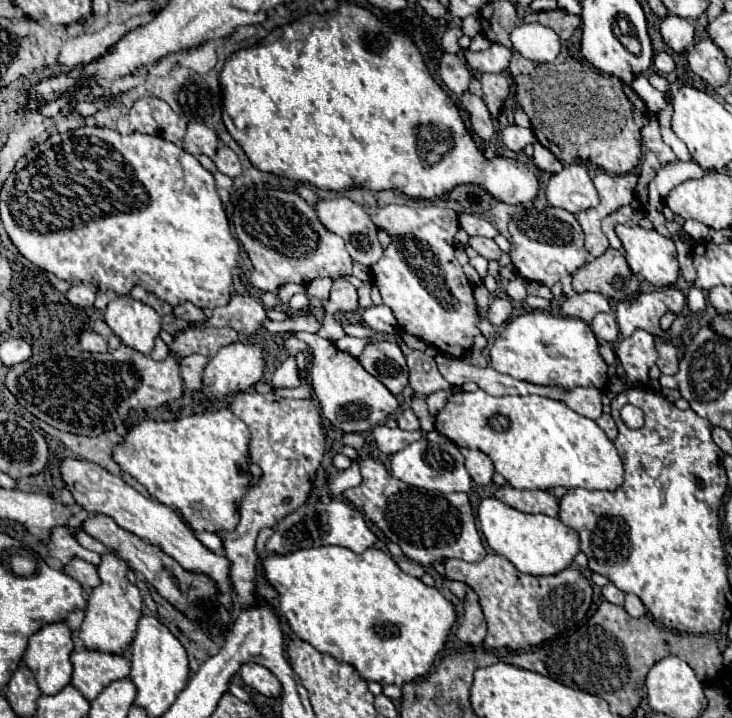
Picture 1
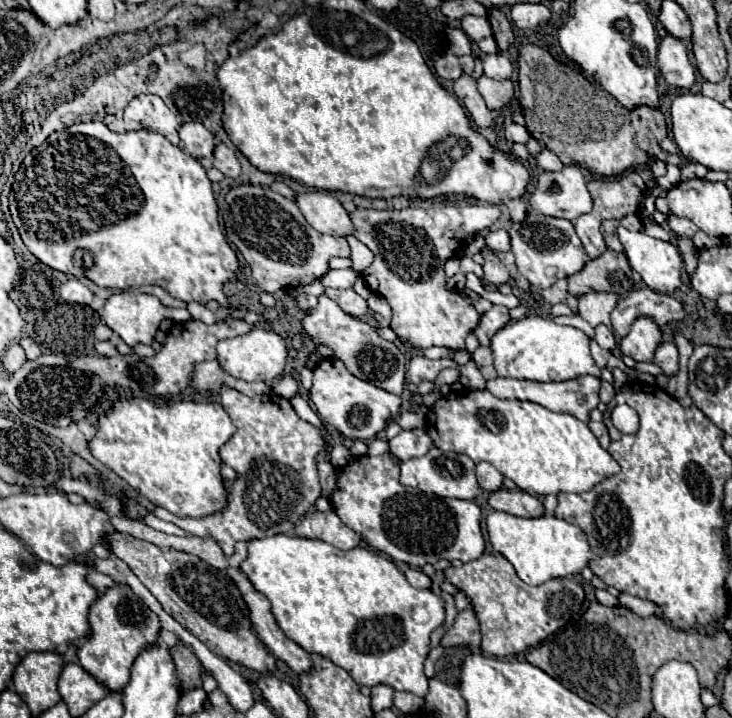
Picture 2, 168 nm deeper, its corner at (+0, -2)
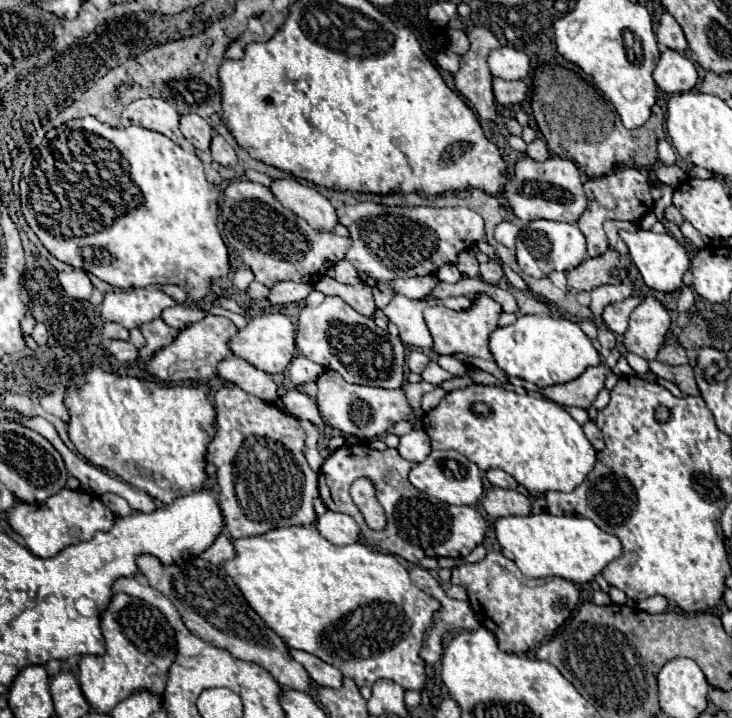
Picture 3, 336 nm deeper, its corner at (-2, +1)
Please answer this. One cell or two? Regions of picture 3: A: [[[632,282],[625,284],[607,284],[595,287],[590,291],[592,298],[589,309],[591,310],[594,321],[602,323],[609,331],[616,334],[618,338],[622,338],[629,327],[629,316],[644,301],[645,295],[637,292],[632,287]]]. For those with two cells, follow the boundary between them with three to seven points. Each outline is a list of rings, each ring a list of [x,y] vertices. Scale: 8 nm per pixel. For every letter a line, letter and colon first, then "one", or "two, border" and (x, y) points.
A: two, border (637, 292), (631, 297), (611, 302), (601, 312), (602, 322)

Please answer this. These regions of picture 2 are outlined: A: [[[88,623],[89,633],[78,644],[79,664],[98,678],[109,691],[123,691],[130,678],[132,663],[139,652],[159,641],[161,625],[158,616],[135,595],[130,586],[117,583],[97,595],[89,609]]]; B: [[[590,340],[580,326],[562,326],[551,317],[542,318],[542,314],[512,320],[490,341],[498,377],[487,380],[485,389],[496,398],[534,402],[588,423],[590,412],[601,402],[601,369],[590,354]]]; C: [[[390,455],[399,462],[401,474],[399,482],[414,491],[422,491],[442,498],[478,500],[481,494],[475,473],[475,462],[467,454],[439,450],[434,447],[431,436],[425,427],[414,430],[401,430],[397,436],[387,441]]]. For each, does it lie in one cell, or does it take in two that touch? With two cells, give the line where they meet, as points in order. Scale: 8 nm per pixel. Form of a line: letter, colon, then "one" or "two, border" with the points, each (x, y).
A: one
B: two, border (498, 376), (532, 379), (535, 381), (564, 381), (587, 374), (599, 378)
C: two, border (433, 447), (430, 447), (422, 455), (406, 458), (399, 462)

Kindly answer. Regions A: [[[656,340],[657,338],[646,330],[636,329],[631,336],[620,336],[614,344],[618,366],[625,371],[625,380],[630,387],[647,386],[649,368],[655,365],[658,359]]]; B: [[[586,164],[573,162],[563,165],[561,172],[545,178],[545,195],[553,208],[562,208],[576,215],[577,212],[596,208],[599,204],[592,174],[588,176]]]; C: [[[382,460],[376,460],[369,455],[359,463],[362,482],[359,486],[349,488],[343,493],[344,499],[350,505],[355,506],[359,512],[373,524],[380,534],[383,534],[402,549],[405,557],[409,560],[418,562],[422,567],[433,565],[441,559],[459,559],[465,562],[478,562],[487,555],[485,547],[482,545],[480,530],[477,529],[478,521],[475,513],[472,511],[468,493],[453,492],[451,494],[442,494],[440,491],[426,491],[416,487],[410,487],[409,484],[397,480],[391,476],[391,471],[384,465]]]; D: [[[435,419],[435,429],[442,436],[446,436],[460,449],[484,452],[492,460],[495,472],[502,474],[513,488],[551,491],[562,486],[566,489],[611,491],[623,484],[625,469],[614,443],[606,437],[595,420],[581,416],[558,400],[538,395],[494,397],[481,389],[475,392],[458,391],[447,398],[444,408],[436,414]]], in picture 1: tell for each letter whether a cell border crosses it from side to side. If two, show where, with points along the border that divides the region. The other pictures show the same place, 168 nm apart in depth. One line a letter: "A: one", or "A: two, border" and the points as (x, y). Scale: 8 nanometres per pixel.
A: one
B: one
C: one
D: one

